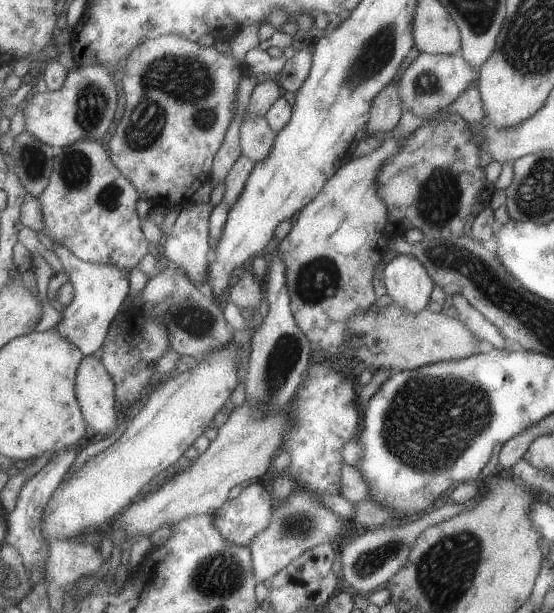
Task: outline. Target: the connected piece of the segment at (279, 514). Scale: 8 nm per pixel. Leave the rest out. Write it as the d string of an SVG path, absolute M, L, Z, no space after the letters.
M298 488L296 494L285 503L277 505L274 522L269 531L262 533L252 545L254 568L259 583L273 580L291 562L307 550L331 541L342 548L355 536L353 520L345 520L335 510L325 506L321 498Z

